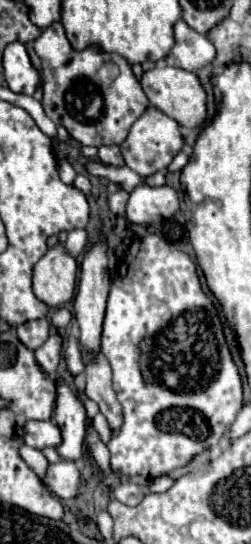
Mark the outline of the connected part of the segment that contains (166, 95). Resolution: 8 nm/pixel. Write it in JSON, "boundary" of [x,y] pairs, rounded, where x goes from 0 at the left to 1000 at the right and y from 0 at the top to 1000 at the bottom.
{"boundary":[[[622,121],[566,136],[566,165],[582,169],[598,191],[629,202],[645,202],[661,213],[701,221],[717,232],[773,235],[797,232],[821,217],[821,169],[773,132],[741,132],[725,125],[685,121]]]}

